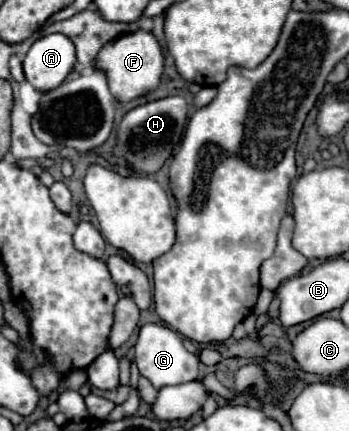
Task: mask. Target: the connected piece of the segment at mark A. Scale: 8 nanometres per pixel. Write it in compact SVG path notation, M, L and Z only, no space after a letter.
M49 34L39 38L23 60L23 72L27 82L37 90L57 88L77 62L75 46L65 34Z

